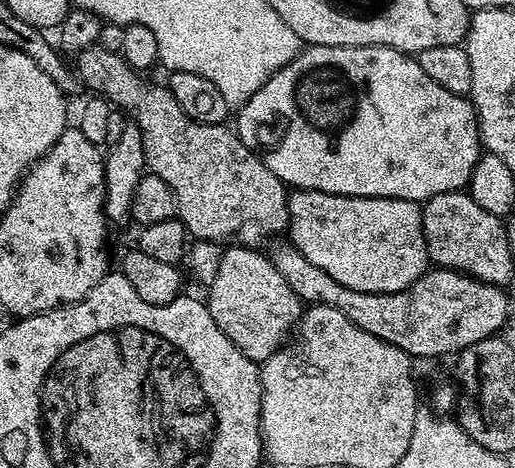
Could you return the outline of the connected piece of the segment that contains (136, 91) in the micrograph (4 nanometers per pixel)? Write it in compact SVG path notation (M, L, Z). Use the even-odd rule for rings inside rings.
M100 42L77 53L76 60L76 71L85 87L87 84L91 88L91 93L109 100L115 109L132 114L132 122L140 130L140 138L144 142L146 167L153 175L164 178L164 182L168 182L168 186L174 191L174 197L178 199L177 219L182 221L187 233L194 240L222 242L225 241L225 236L234 235L245 224L250 227L250 236L254 240L261 236L270 238L289 229L290 192L287 185L283 184L280 178L276 178L272 170L268 170L259 153L244 146L233 127L226 124L201 124L188 118L188 114L180 110L176 98L172 98L169 87L151 86L149 83L146 85L138 77L141 76L139 69L133 68L122 57L121 52L108 50Z

